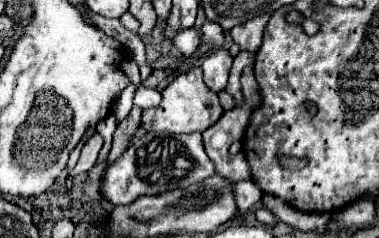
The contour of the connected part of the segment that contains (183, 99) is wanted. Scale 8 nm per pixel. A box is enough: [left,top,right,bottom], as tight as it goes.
[142,66,224,132]

